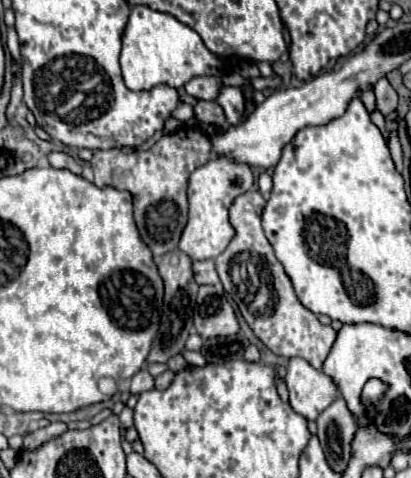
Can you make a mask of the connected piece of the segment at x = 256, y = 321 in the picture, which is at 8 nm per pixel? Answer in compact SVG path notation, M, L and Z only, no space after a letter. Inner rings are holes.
M247 191L229 207L229 221L235 229L235 237L227 245L227 249L215 259L219 279L225 291L237 303L241 315L245 317L251 331L257 339L267 345L273 353L283 355L287 359L301 357L315 369L323 367L333 343L335 331L331 325L321 325L317 315L301 305L297 299L289 277L283 271L283 265L275 259L271 245L261 229L261 213L265 207L265 199L259 191ZM255 261L259 263L255 263Z

